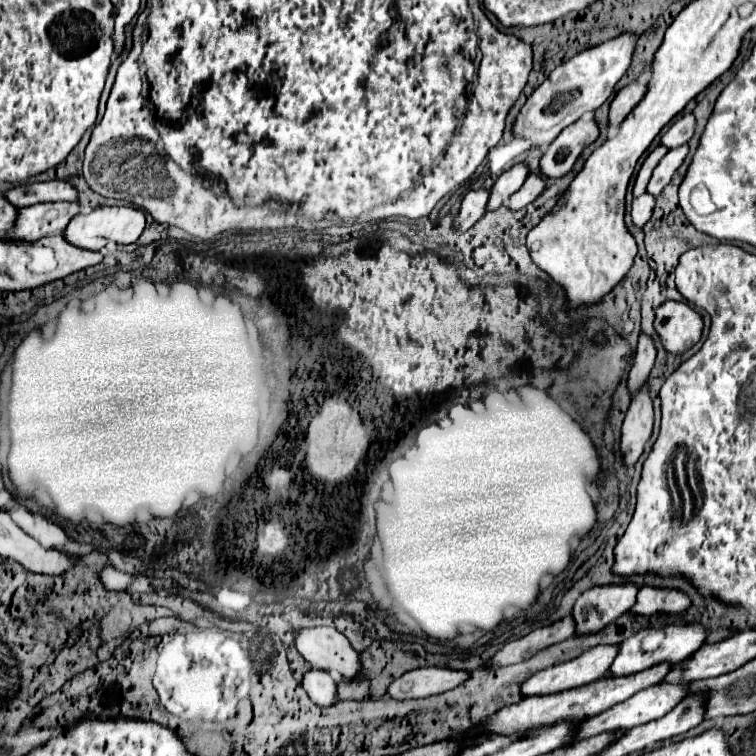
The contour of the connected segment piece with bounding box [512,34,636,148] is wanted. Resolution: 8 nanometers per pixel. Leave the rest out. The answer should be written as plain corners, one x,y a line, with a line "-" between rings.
622,34
614,40
602,42
594,48
588,48
576,54
568,62
552,70
550,76
538,88
534,88
534,92
528,96
528,100
520,108
512,126
512,136
530,140
532,148
542,148
554,142
554,138
566,126
580,120
586,112
598,110
614,92
616,82
628,70
634,44
636,44
636,38
632,34

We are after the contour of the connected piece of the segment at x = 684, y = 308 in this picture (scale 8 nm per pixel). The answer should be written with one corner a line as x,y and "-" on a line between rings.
668,300
656,310
654,330
670,354
688,352
702,334
702,318
684,302

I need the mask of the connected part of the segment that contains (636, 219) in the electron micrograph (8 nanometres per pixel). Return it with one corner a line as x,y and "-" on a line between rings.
642,194
642,196
634,198
634,200
632,200
632,210
630,210
630,216
632,216
634,226
642,228
642,226
650,220
652,210
654,210
654,196

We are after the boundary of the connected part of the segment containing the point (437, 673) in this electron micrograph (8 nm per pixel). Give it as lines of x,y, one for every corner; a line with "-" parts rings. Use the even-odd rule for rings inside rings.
420,668
420,670
406,672
398,680
394,680
394,684
390,684
390,688
388,688
388,694
396,700
426,698
426,696
434,696
434,694
452,690
468,678
470,678
470,674
466,670

